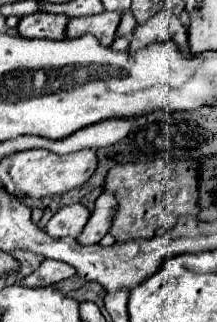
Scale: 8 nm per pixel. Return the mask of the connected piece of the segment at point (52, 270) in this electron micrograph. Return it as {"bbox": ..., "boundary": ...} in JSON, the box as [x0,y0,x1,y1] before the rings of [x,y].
{"bbox":[21,258,75,288],"boundary":[[[45,258],[41,262],[41,266],[33,274],[29,274],[29,276],[25,276],[21,280],[21,284],[23,286],[31,286],[31,288],[33,286],[51,286],[51,284],[57,284],[57,282],[73,276],[73,274],[75,274],[73,266],[69,266],[69,264],[61,262],[61,260]]]}

